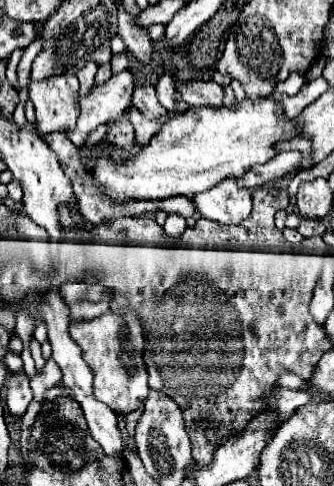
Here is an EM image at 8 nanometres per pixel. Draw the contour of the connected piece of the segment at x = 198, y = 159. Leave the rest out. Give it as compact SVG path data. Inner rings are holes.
M271 96L257 100L245 98L233 110L225 106L189 108L167 120L151 138L149 148L141 148L135 158L123 162L99 158L93 168L93 180L115 202L195 196L225 178L241 178L251 166L267 162L277 154L275 144L295 138L295 132L295 122L283 118L281 106Z

